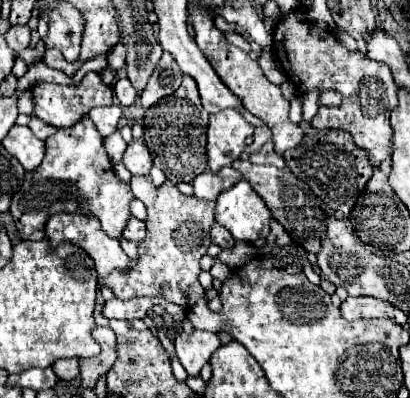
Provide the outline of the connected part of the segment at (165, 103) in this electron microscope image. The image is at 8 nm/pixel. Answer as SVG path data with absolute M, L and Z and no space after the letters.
M184 77L170 99L162 99L144 113L144 141L152 153L154 165L164 171L172 183L192 183L206 171L206 127L208 111L200 103L198 87L192 77Z

